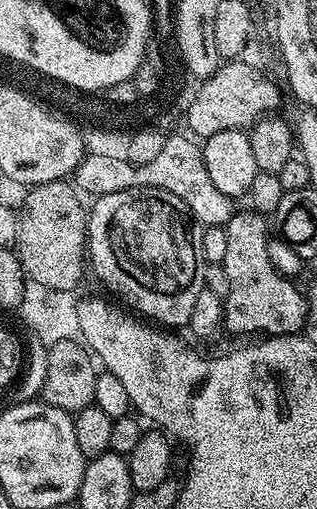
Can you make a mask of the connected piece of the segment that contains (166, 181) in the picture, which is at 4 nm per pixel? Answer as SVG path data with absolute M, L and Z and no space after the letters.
M180 132L168 134L164 140L162 152L158 152L158 156L154 156L154 160L141 166L135 166L126 160L118 160L113 156L85 153L84 159L78 164L74 175L75 189L84 196L87 194L99 196L137 188L162 188L166 192L174 192L174 196L178 196L178 200L182 200L182 204L186 204L186 208L201 227L225 227L232 219L233 214L237 213L237 203L210 181L210 172L206 172L203 149L191 137L188 138L183 138Z

